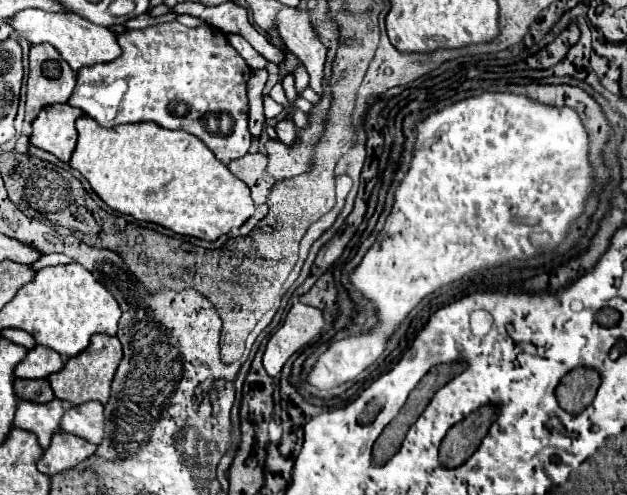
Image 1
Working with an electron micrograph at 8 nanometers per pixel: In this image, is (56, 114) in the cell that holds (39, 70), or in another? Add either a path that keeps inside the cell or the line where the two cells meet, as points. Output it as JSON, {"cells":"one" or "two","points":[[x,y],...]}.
{"cells":"two","points":[[31,122],[38,116],[38,113],[44,107],[55,104],[67,103]]}

